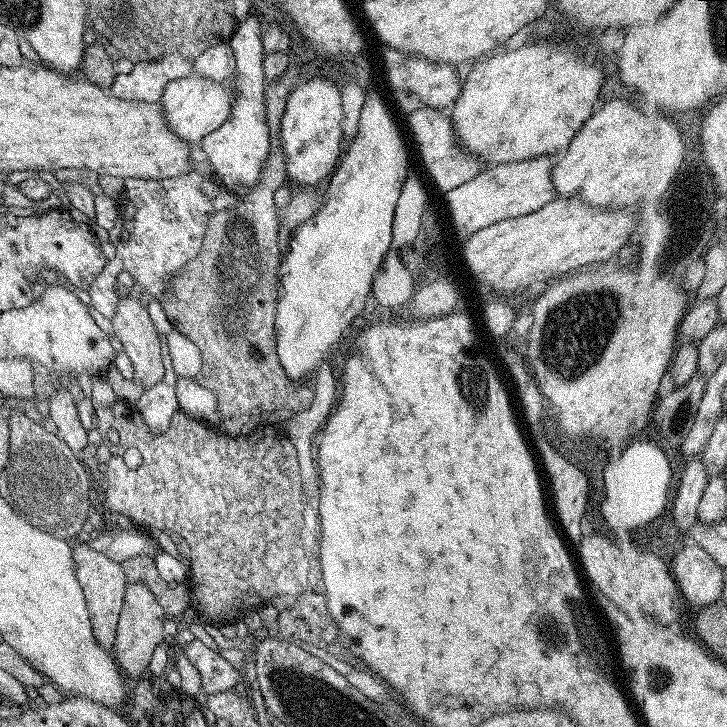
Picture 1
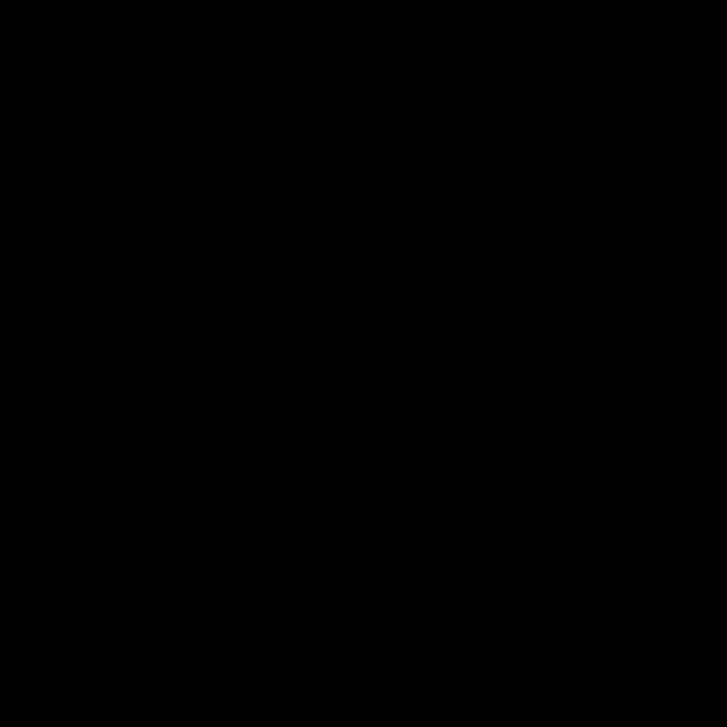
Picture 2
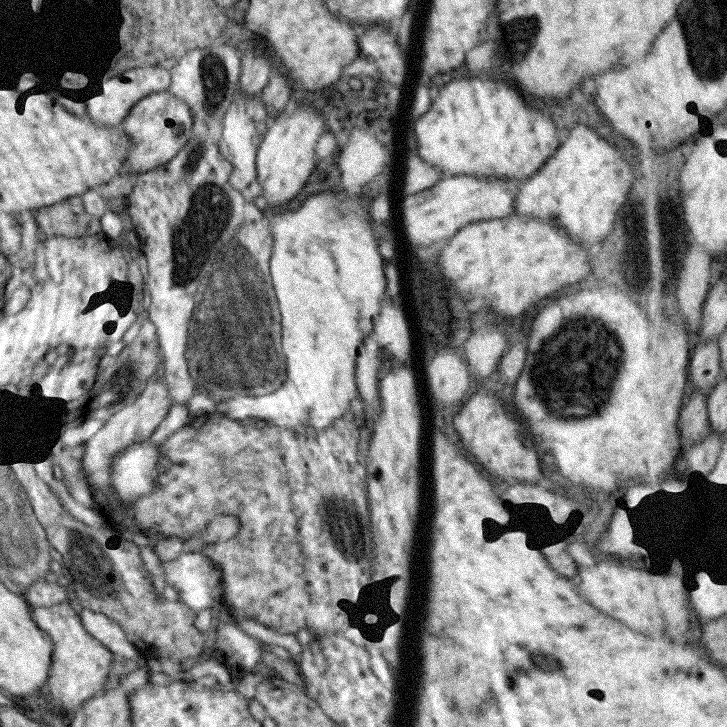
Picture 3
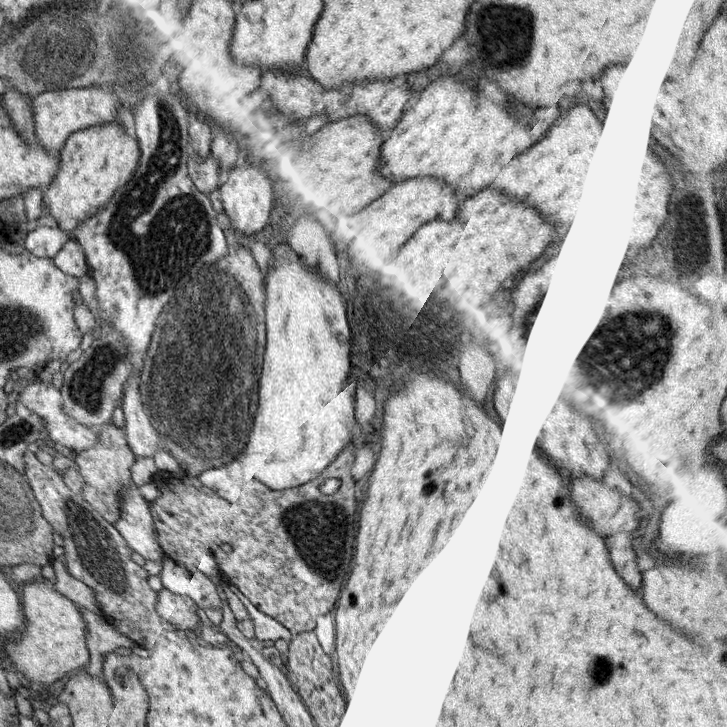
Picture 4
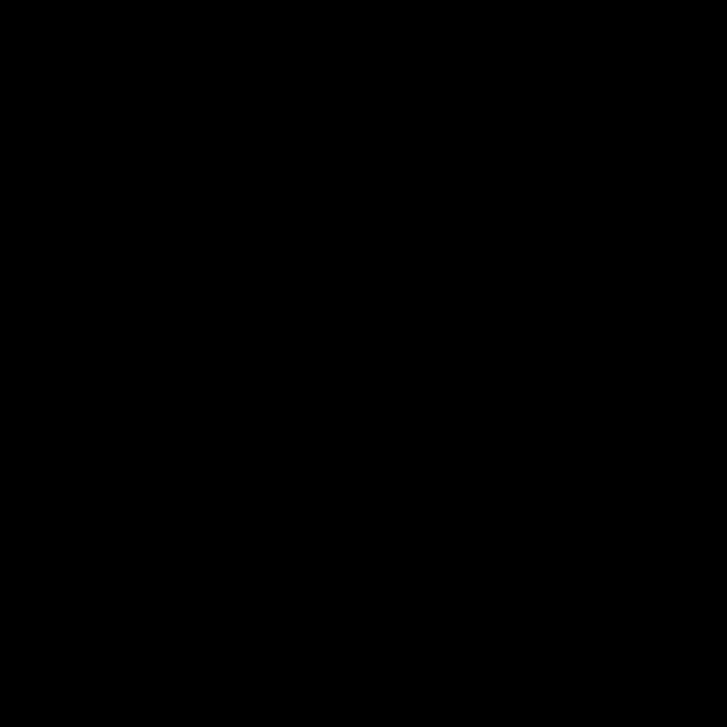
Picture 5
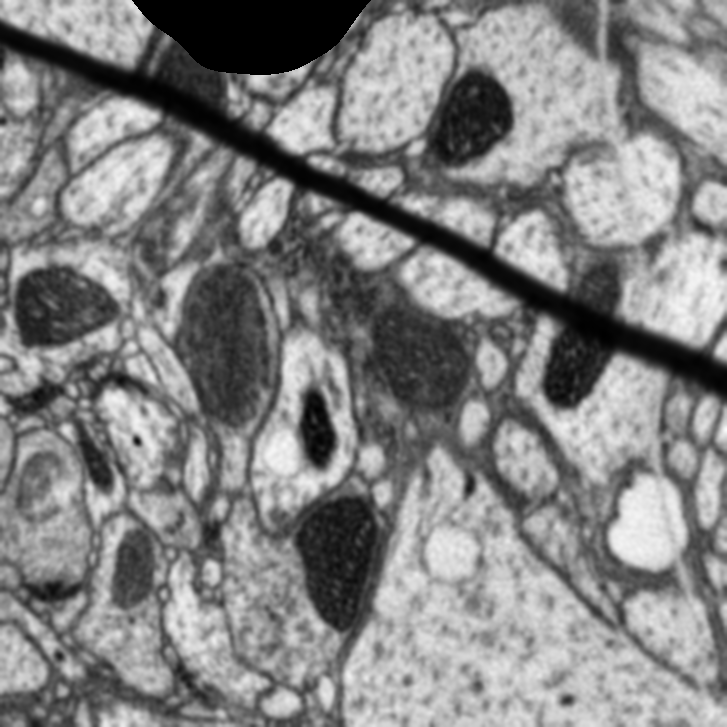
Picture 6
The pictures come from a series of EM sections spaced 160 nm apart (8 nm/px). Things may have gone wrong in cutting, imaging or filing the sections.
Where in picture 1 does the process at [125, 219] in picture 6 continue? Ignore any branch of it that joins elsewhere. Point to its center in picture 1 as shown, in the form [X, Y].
[193, 108]

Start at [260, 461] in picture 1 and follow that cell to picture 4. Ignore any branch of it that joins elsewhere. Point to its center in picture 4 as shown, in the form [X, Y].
[284, 548]

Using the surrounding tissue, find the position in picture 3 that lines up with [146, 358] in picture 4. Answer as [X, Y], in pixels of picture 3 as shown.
[191, 330]

